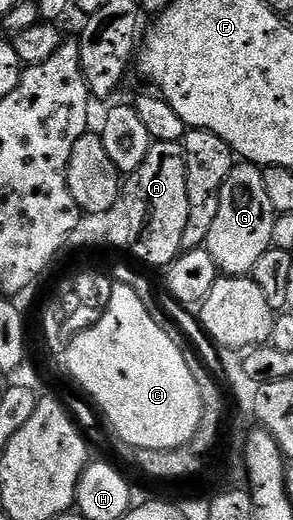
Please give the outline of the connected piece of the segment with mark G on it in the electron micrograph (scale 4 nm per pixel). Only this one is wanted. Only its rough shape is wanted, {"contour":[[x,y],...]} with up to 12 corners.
{"contour":[[235,163],[204,247],[250,276],[272,246],[263,169]]}

